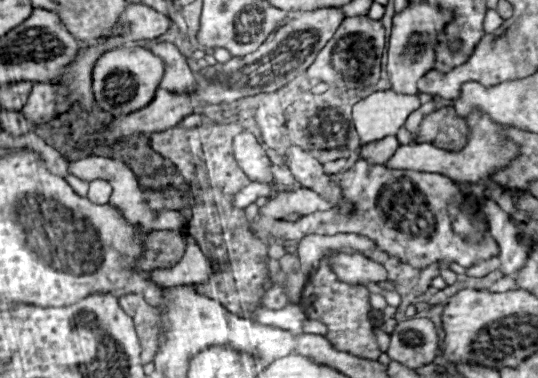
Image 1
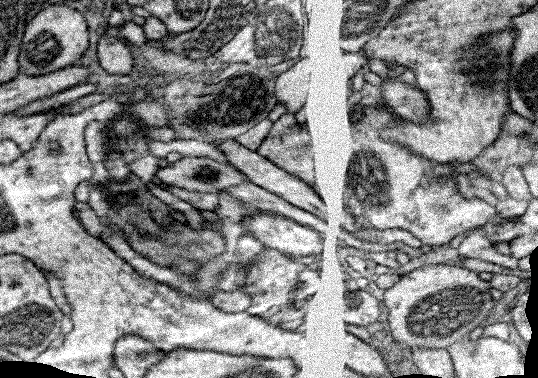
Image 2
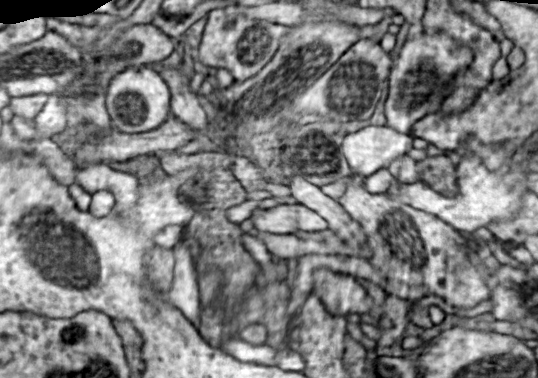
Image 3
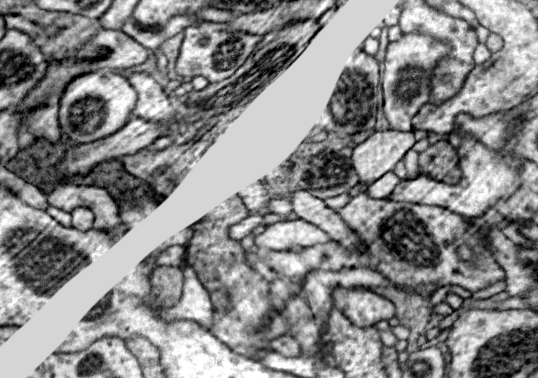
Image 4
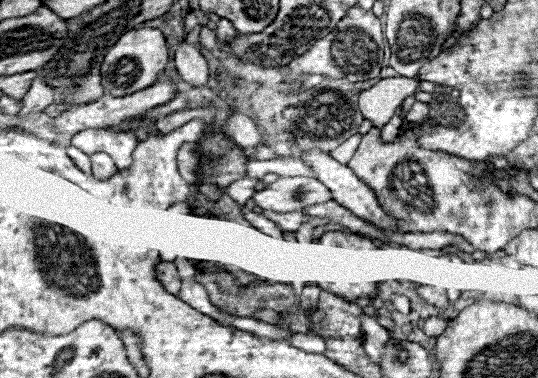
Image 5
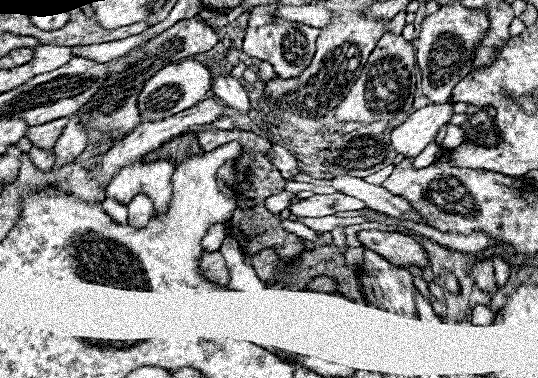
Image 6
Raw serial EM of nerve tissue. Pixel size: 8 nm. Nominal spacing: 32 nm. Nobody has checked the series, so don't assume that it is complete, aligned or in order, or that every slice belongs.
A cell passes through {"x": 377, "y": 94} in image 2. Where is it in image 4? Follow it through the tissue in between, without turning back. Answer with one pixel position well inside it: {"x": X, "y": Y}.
{"x": 411, "y": 160}

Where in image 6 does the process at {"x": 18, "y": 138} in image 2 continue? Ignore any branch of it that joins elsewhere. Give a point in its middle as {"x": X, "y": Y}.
{"x": 158, "y": 176}

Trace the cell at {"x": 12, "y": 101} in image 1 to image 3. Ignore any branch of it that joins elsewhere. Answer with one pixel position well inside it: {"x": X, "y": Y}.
{"x": 26, "y": 107}

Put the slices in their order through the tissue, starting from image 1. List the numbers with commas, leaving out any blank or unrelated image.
1, 4, 3, 6, 5, 2

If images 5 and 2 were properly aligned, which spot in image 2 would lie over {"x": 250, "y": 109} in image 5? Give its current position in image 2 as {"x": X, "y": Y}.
{"x": 166, "y": 96}

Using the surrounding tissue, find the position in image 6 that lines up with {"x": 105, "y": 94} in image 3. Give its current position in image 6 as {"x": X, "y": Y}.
{"x": 137, "y": 94}

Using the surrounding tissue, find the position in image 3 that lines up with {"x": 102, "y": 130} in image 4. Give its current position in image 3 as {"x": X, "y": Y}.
{"x": 145, "y": 124}

